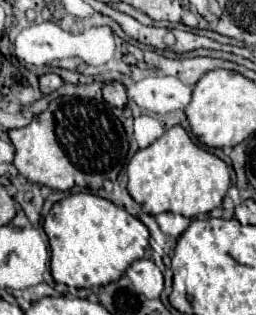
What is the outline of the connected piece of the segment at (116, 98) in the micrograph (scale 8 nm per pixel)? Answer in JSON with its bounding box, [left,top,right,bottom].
[102,81,126,107]

